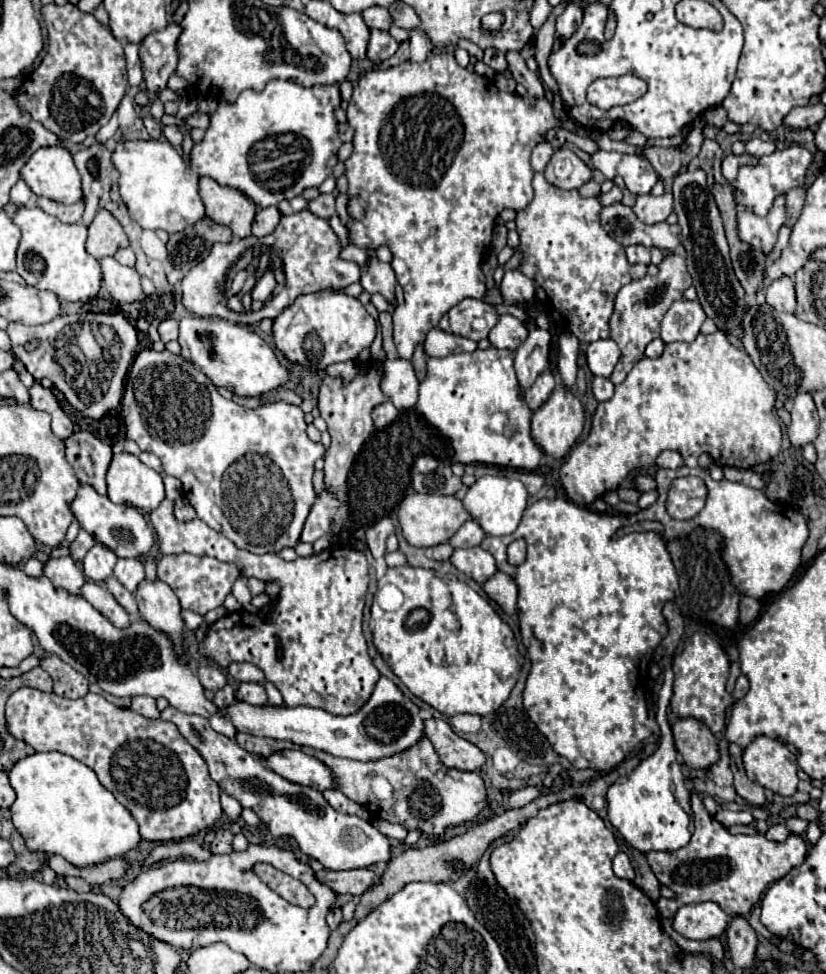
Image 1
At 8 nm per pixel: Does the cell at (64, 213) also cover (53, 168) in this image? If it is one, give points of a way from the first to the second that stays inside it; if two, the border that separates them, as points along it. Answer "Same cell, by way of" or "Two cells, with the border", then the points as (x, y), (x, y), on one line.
Two cells, with the border (36, 198), (45, 197), (50, 198), (55, 202), (60, 202), (61, 204), (71, 205), (76, 204), (78, 201), (81, 201), (82, 197), (84, 197)

